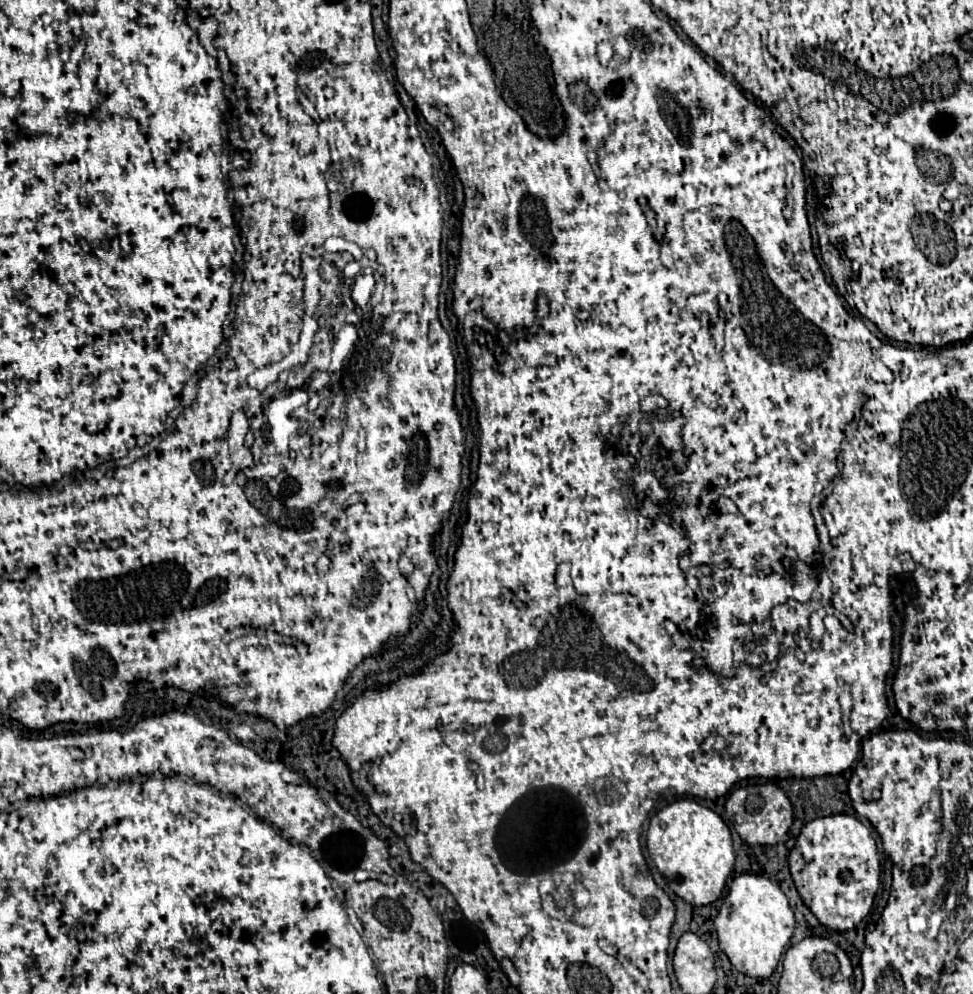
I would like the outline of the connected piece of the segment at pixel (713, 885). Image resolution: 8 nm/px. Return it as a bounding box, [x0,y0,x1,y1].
[646,798,734,906]

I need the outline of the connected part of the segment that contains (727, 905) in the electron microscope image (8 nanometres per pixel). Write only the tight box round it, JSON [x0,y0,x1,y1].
[714,874,794,978]

